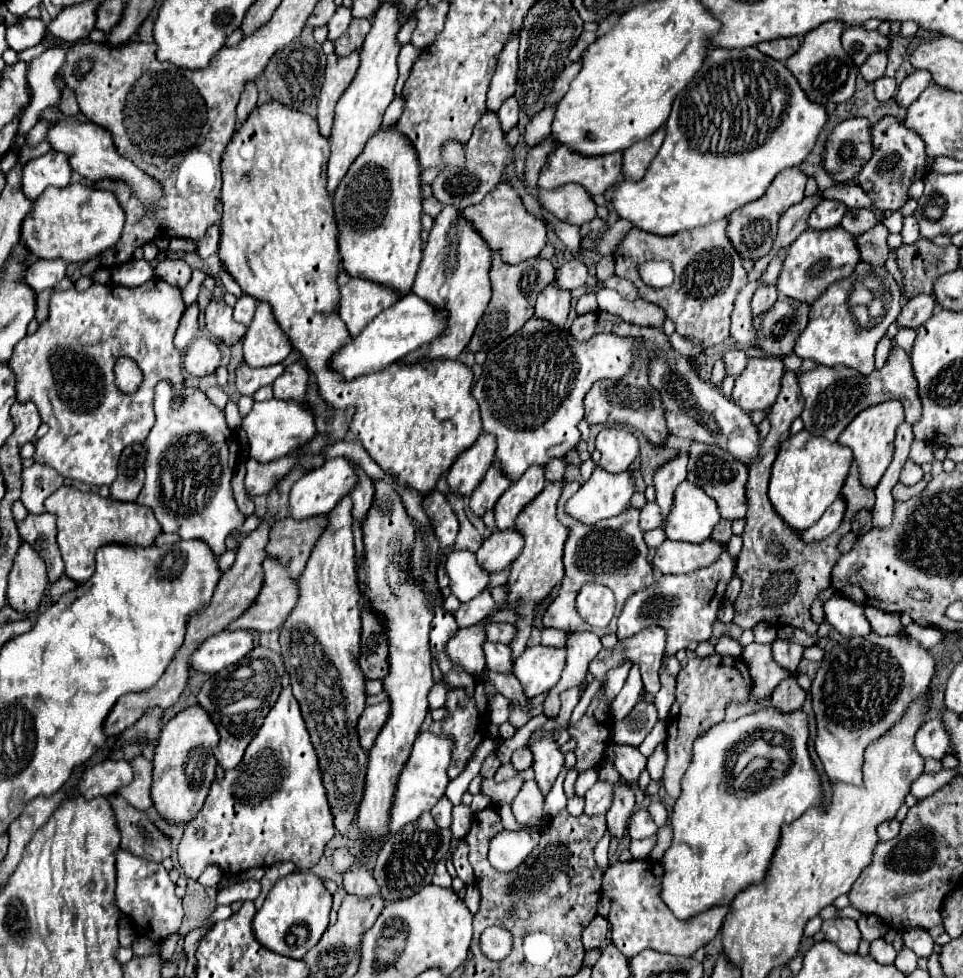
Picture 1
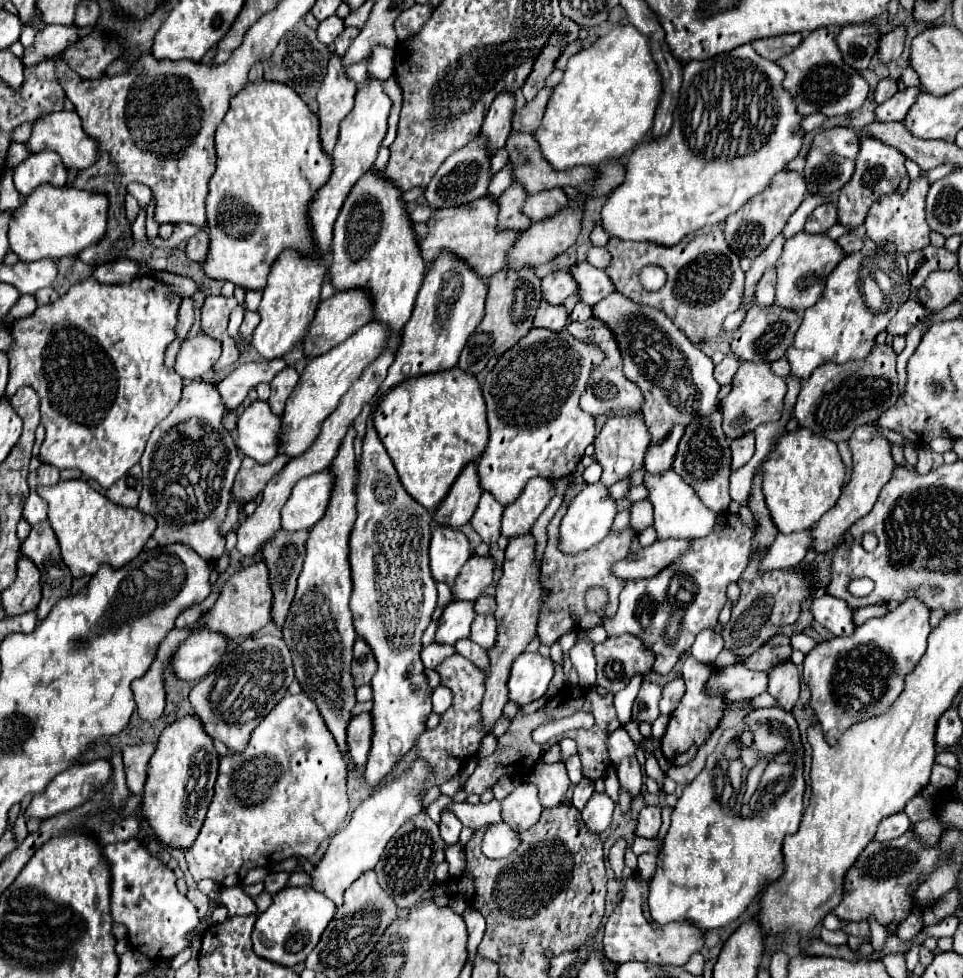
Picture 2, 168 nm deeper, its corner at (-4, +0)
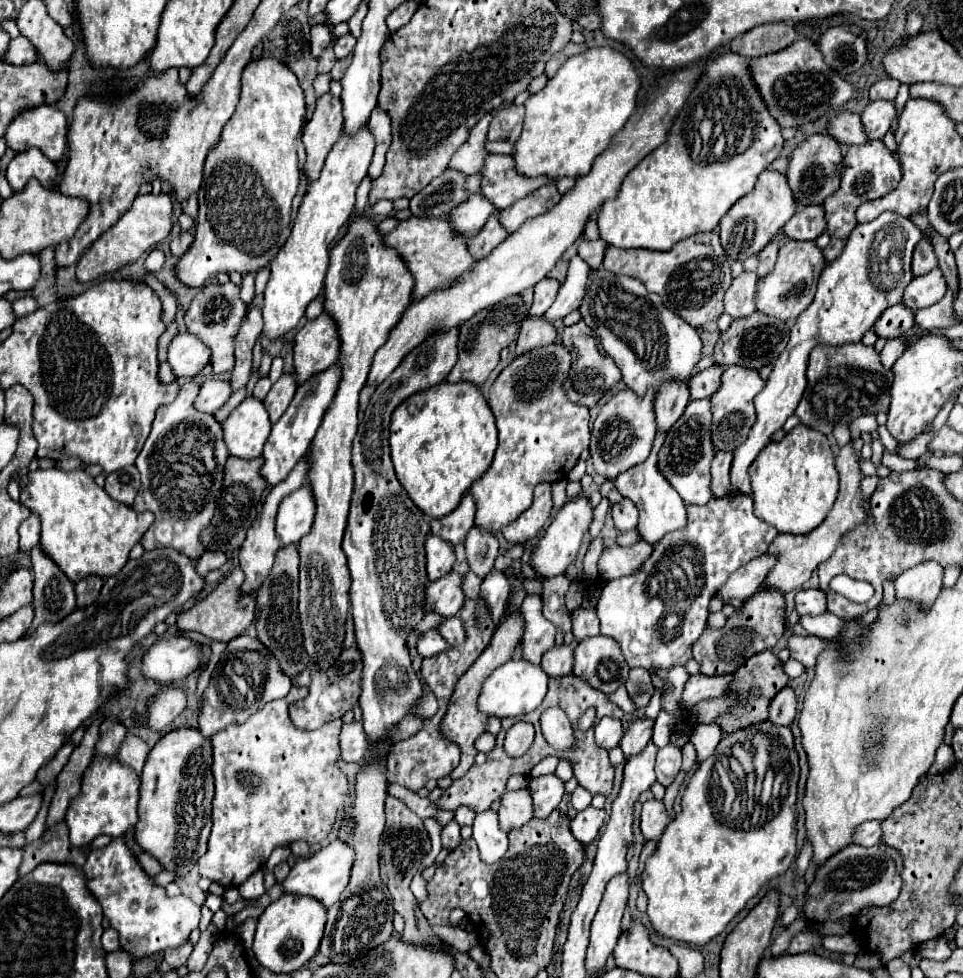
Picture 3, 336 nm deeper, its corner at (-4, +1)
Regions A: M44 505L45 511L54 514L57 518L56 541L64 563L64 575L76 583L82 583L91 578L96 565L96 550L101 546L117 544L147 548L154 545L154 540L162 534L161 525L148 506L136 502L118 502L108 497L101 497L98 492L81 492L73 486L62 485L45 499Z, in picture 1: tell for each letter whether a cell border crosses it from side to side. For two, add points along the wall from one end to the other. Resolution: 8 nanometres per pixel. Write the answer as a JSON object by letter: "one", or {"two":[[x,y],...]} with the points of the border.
{"A":"one"}

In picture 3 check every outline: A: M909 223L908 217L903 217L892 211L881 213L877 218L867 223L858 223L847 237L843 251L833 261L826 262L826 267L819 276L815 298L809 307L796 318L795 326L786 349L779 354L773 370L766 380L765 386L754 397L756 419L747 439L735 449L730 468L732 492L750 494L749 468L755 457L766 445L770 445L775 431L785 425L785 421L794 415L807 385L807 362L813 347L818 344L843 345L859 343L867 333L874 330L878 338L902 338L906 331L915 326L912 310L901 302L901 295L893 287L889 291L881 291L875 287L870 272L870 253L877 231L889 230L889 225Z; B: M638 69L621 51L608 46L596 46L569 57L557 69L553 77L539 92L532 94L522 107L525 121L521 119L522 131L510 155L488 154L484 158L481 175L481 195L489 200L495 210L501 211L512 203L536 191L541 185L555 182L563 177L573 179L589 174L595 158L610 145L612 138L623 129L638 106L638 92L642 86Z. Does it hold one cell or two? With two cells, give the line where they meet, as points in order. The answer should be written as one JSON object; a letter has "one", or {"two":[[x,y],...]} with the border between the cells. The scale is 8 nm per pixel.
{"A":{"two":[[901,303],[898,302],[889,306],[871,327],[872,329]]},"B":{"two":[[510,155],[512,167],[517,173],[529,177],[543,176],[548,181]]}}

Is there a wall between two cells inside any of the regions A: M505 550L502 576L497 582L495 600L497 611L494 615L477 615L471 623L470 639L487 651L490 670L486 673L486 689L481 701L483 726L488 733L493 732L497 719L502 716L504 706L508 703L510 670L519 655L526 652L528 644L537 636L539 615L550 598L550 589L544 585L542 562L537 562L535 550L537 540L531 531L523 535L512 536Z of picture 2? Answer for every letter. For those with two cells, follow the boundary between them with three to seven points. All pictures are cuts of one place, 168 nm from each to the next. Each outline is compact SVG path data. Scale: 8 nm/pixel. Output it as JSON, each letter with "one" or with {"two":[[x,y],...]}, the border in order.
{"A":{"two":[[494,615],[497,635],[493,647],[487,651]]}}

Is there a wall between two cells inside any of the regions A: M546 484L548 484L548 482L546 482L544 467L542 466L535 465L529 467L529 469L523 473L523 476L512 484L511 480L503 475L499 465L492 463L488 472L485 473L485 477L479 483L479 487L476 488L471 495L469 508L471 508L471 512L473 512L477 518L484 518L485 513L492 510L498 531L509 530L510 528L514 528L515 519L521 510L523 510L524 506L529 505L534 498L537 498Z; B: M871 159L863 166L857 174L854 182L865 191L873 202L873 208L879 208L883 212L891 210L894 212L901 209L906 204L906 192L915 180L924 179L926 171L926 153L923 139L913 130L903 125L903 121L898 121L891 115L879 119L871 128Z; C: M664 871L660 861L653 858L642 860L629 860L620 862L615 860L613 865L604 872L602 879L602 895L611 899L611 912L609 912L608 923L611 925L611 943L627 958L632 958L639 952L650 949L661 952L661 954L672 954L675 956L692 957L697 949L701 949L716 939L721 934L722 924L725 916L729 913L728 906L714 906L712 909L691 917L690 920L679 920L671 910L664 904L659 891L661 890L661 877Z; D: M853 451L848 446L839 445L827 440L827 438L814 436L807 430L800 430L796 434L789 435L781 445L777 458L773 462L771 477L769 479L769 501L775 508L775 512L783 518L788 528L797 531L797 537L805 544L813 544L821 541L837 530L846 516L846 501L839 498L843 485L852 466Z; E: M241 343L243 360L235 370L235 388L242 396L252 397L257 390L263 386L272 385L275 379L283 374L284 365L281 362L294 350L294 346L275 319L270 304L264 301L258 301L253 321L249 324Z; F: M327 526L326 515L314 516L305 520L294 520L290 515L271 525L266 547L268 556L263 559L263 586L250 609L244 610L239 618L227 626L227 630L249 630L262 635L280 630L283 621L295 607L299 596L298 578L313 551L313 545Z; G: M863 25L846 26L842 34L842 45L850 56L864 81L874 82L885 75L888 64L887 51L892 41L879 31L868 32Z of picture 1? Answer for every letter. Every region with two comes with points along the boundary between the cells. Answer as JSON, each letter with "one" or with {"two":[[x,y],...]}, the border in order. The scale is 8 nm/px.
{"A":{"two":[[513,484],[498,498],[492,510]]},"B":"one","C":"one","D":{"two":[[837,496],[813,524],[797,531]]},"E":{"two":[[243,358],[253,367],[280,363]]},"F":{"two":[[268,556],[274,557],[292,577],[297,579]]},"G":{"two":[[886,51],[874,51],[858,67]]}}

